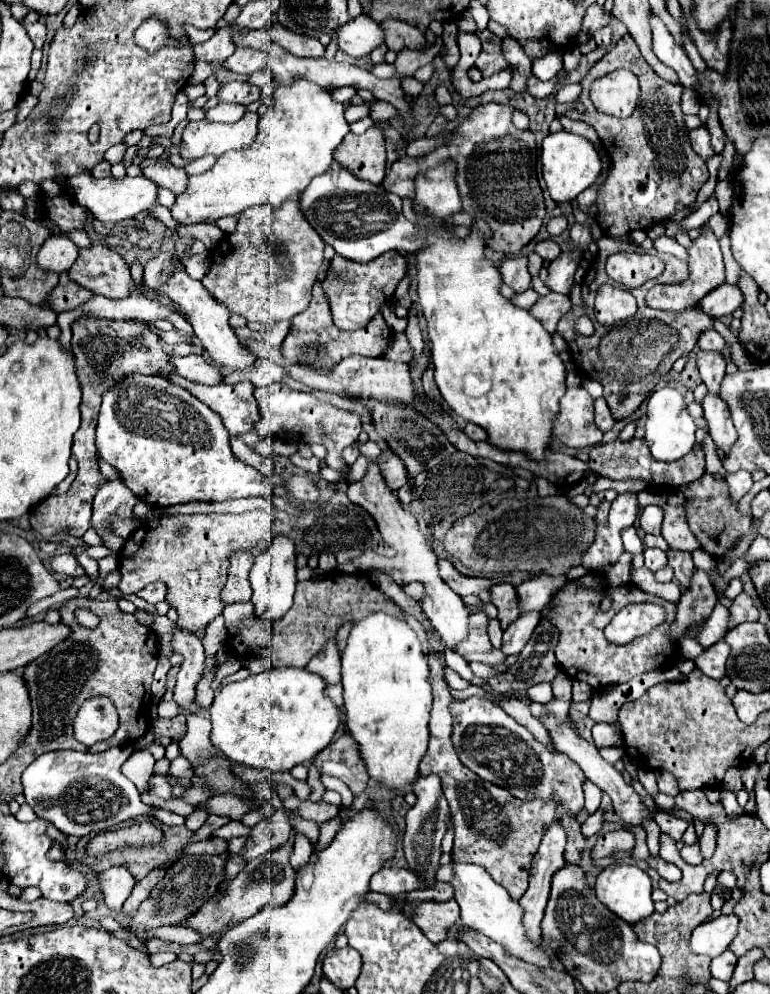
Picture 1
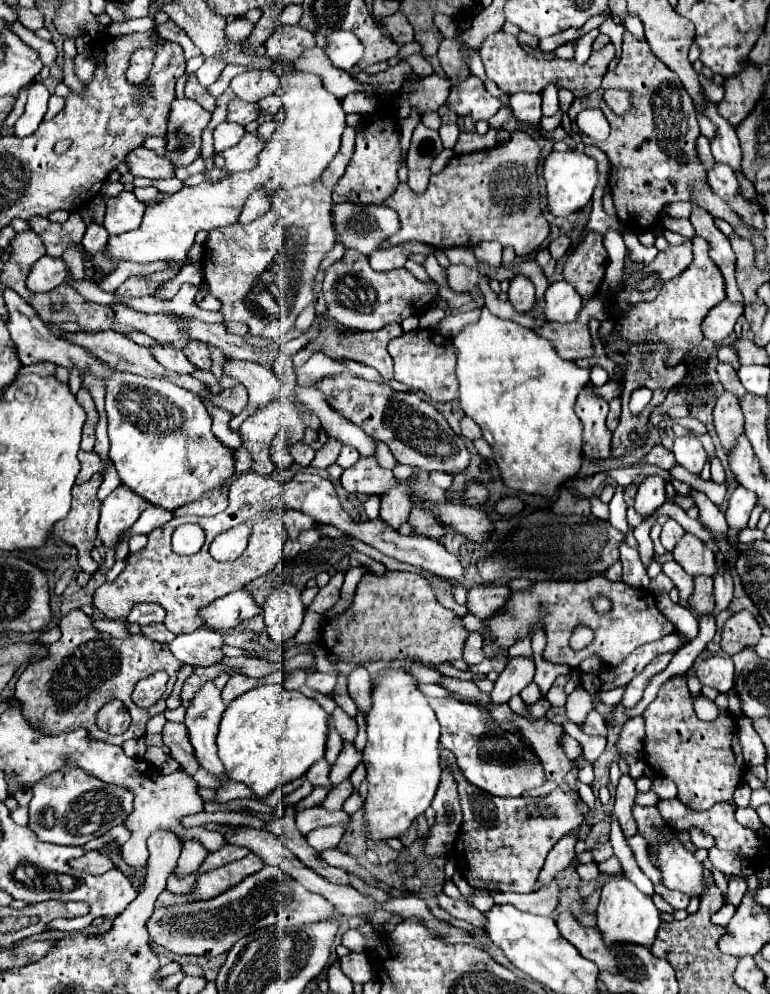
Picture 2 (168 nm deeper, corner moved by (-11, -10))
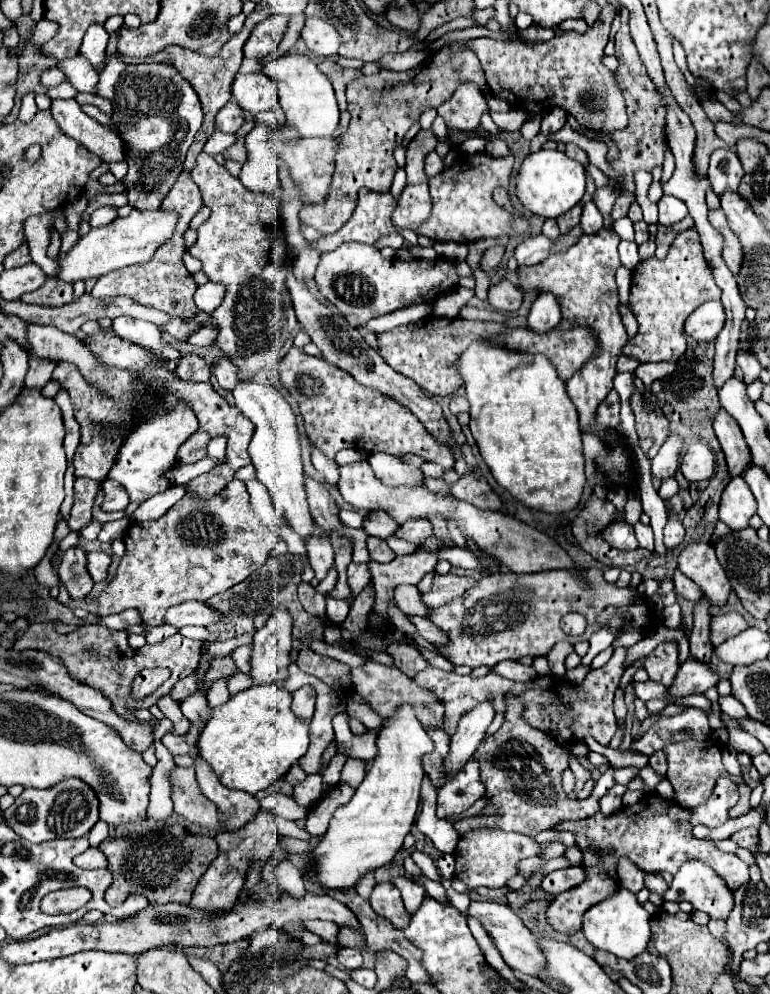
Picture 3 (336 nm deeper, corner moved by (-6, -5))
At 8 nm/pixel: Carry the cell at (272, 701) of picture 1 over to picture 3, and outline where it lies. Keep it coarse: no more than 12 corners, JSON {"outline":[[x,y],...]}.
{"outline":[[278,686],[212,710],[198,754],[232,790],[256,794],[308,750]]}

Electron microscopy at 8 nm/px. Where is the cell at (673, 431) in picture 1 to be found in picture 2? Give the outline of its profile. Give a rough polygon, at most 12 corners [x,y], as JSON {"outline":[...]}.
{"outline":[[695,435],[675,437],[681,467],[701,473],[707,453]]}

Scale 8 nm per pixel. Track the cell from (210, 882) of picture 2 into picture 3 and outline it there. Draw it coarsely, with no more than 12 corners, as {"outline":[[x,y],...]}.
{"outline":[[88,848],[74,858],[82,868],[106,868],[106,856],[98,848]]}

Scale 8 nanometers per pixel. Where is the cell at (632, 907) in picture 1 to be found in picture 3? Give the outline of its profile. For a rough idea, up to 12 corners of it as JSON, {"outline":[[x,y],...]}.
{"outline":[[630,890],[586,910],[582,932],[598,950],[636,958],[650,914]]}

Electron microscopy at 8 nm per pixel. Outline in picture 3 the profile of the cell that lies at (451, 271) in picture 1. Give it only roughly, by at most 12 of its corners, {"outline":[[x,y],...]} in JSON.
{"outline":[[476,340],[458,370],[494,480],[578,508],[576,406],[542,354]]}

